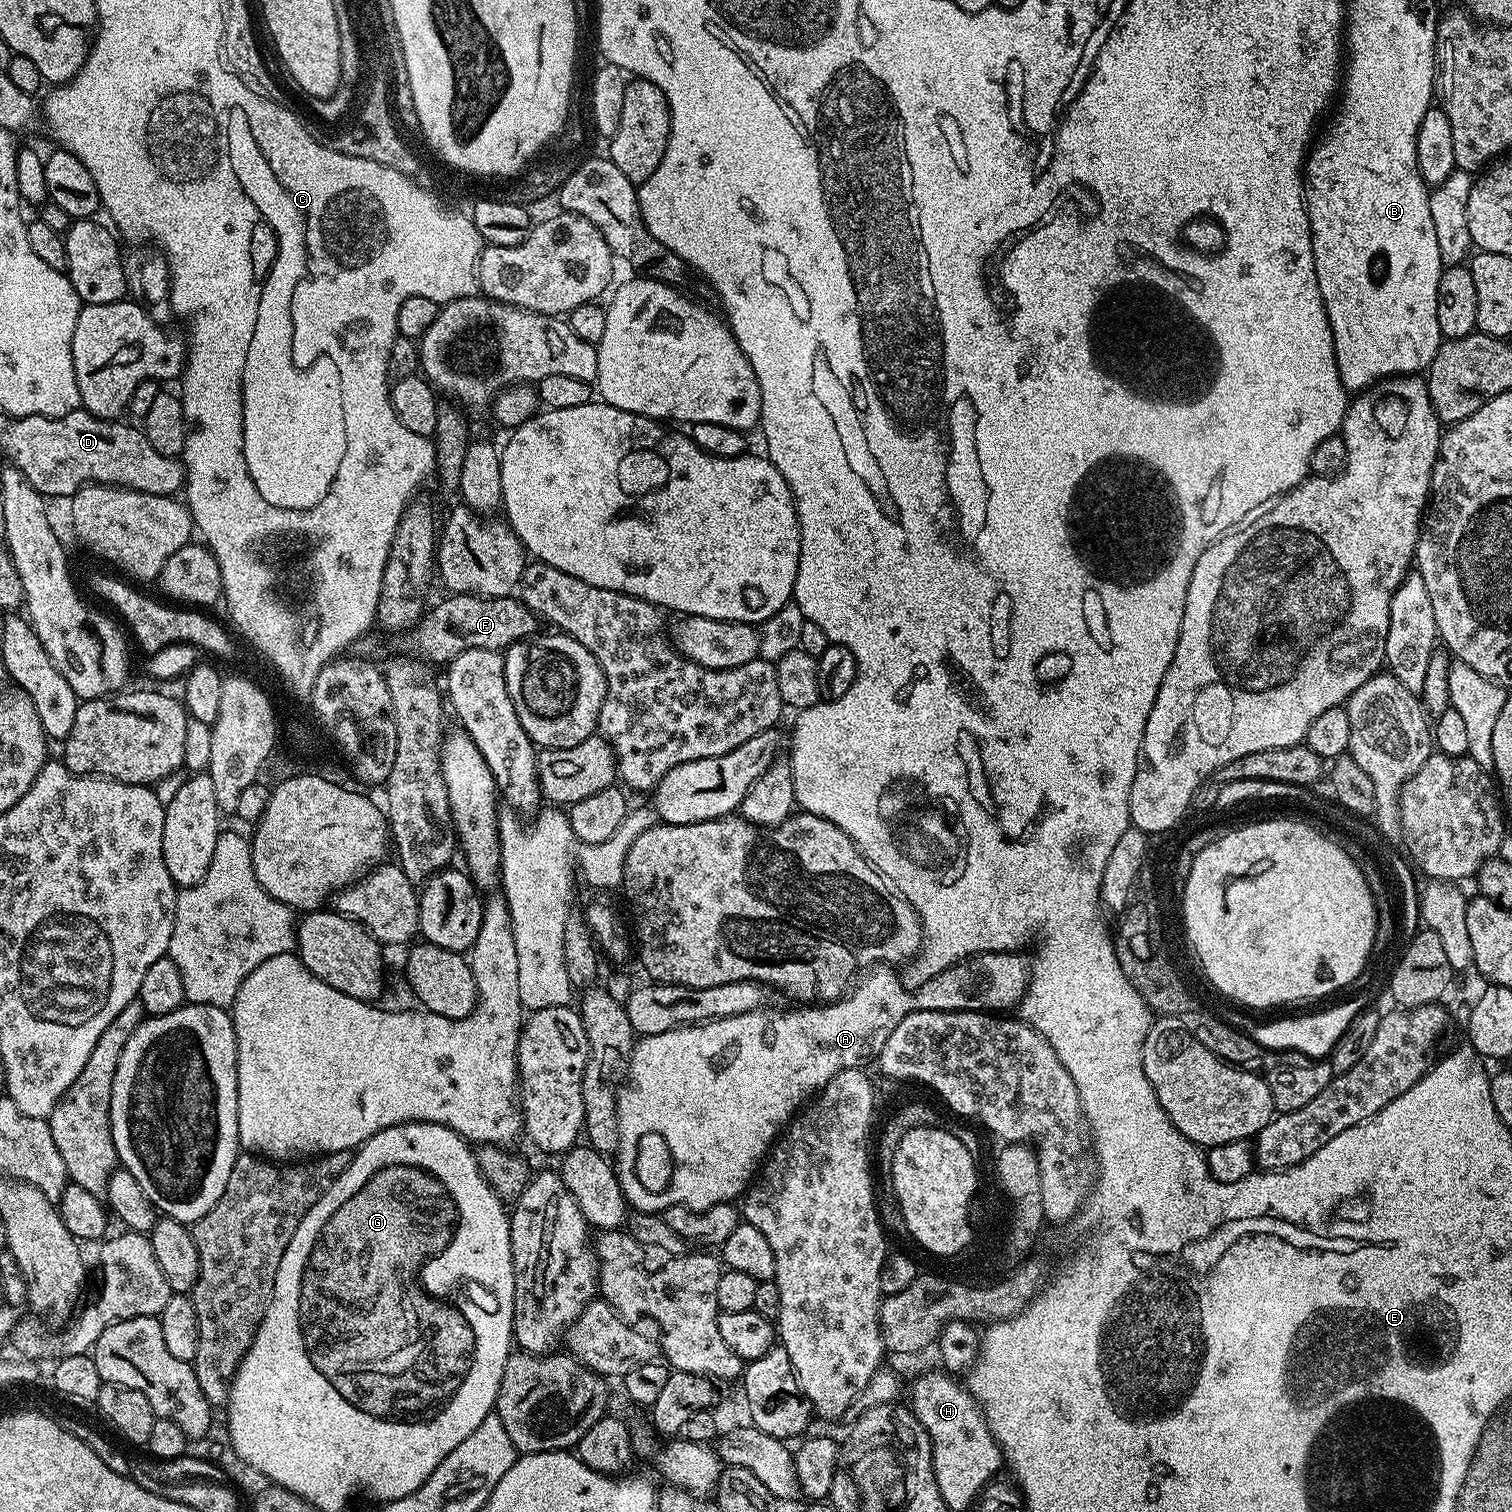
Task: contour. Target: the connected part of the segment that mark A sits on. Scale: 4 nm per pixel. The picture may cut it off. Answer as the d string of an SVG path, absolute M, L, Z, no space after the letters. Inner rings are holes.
M1005 950L1003 952L980 952L977 956L967 956L954 966L941 968L937 976L930 977L922 987L915 989L915 991L905 991L903 993L905 995L904 1001L901 1004L902 980L898 975L897 969L892 966L876 966L865 975L869 976L860 985L857 983L843 998L824 1002L819 1006L794 1006L798 1008L792 1008L788 1013L779 1012L776 1008L768 1008L769 1006L761 1006L749 1012L727 1016L721 1020L709 1020L703 1024L690 1024L683 1028L671 1028L662 1034L639 1037L636 1045L632 1048L632 1060L628 1064L627 1080L620 1085L616 1094L616 1117L618 1118L618 1138L620 1141L614 1153L614 1167L618 1182L622 1186L622 1194L625 1200L637 1212L662 1214L667 1208L675 1204L681 1204L695 1212L701 1212L710 1206L726 1204L743 1197L746 1189L757 1175L762 1161L767 1157L774 1141L783 1133L789 1121L797 1115L801 1105L809 1098L815 1097L820 1089L830 1082L830 1078L834 1078L834 1074L838 1074L842 1070L850 1070L851 1068L864 1068L867 1065L867 1060L875 1061L879 1057L882 1046L886 1046L886 1038L890 1038L890 1034L894 1034L894 1026L898 1026L898 1022L902 1022L902 1018L906 1018L906 1014L917 1010L1004 1014L1009 1010L1015 1009L1019 1005L1020 999L1023 998L1024 993L1028 990L1028 981L1030 979L1029 957L1020 955L1024 954L1016 950ZM648 1136L660 1137L657 1138L656 1144L652 1144L652 1140Z

